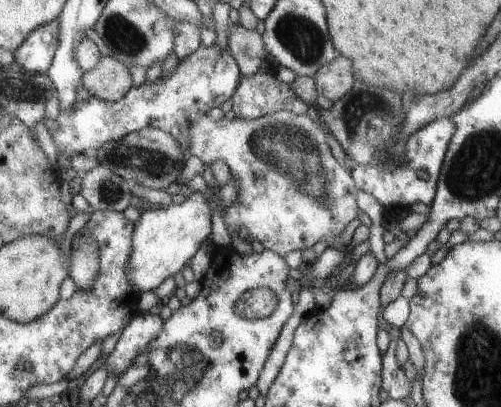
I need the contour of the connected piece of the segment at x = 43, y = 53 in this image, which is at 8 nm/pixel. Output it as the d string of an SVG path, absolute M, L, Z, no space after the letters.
M52 19L51 23L44 23L16 50L16 66L30 73L47 73L52 66L55 51L59 47L60 23Z

